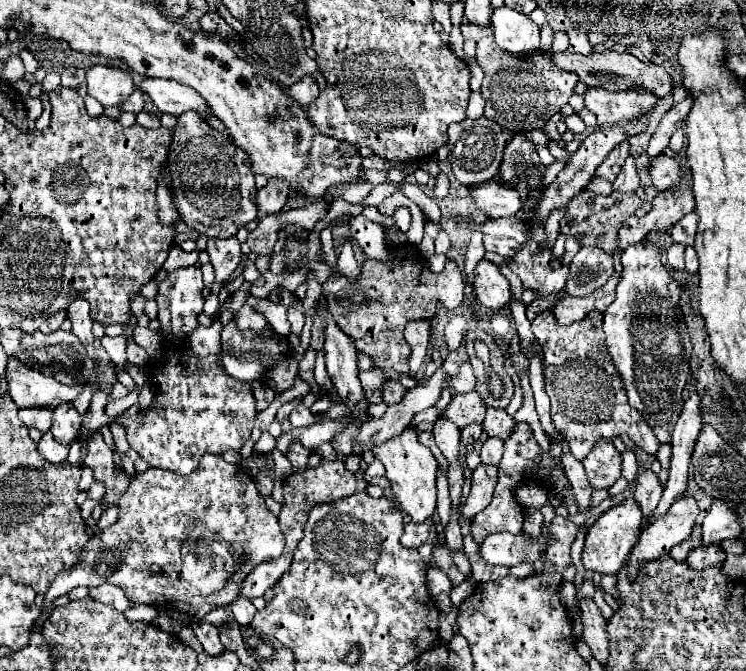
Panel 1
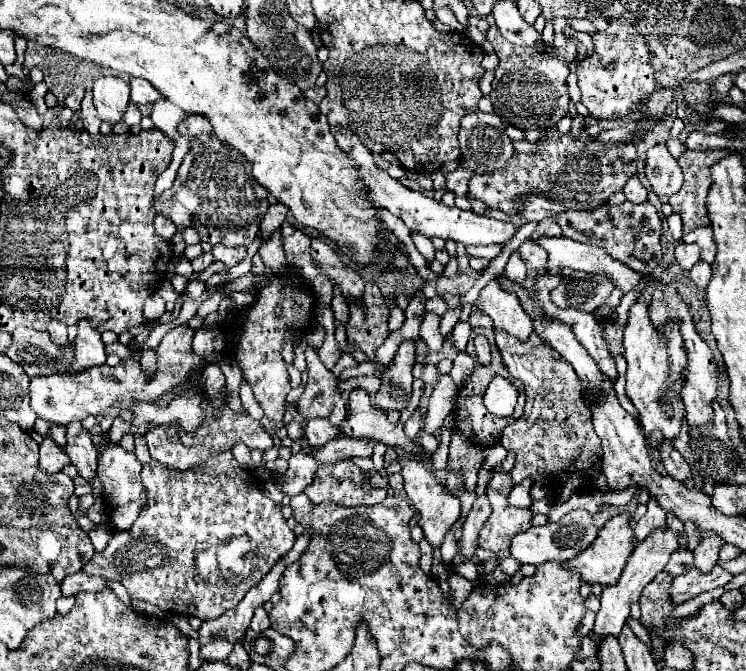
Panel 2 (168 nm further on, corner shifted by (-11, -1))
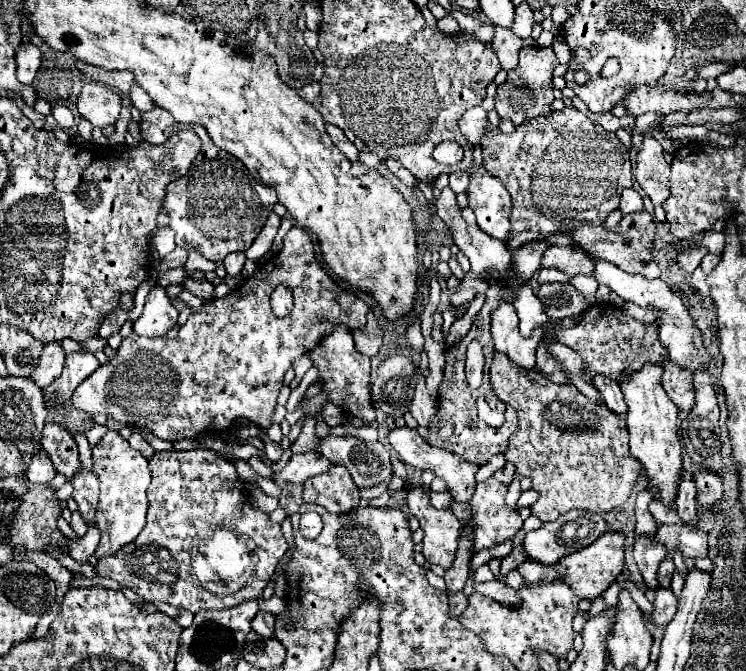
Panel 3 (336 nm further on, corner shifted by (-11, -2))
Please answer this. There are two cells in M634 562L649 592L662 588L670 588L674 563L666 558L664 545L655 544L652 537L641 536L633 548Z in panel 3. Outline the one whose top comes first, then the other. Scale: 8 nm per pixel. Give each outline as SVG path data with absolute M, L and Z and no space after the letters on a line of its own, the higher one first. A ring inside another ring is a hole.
M641 536L634 544L633 557L648 591L658 589L660 585L657 572L660 563L666 558L664 545L655 544L652 537Z
M664 558L664 561L660 563L657 576L659 585L662 588L670 588L674 568L675 566L671 558Z

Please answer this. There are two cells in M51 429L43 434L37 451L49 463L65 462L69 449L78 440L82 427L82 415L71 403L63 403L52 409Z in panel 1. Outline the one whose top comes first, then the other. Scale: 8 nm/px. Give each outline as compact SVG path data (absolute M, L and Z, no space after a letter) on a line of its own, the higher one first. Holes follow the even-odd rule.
M63 403L52 409L51 433L61 445L72 446L78 440L82 427L82 415L71 403Z
M50 430L43 434L39 443L37 443L37 451L41 457L44 457L45 461L54 464L65 462L68 457L69 449L70 446L59 444Z

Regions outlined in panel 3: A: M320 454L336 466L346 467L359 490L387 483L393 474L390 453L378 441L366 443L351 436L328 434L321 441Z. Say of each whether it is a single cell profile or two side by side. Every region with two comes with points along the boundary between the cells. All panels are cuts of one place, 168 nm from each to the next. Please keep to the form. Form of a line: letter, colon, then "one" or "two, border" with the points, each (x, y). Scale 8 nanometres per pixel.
A: one

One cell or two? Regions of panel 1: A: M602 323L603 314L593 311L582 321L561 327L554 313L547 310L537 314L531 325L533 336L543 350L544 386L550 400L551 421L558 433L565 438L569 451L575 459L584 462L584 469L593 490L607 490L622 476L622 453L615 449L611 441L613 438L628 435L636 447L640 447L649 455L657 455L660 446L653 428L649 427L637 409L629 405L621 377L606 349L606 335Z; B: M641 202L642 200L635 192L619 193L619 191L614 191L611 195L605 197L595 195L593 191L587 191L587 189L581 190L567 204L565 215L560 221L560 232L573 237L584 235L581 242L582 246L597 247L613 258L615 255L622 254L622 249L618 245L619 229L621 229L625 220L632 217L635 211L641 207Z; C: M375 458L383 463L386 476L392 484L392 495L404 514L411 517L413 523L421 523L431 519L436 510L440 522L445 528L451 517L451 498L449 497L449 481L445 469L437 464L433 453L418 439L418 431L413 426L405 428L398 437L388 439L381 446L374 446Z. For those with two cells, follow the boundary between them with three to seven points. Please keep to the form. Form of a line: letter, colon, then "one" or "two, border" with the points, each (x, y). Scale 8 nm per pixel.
A: two, border (610, 440), (608, 438), (601, 438), (583, 458), (584, 461)
B: one
C: two, border (438, 466), (434, 477), (437, 490), (437, 509)

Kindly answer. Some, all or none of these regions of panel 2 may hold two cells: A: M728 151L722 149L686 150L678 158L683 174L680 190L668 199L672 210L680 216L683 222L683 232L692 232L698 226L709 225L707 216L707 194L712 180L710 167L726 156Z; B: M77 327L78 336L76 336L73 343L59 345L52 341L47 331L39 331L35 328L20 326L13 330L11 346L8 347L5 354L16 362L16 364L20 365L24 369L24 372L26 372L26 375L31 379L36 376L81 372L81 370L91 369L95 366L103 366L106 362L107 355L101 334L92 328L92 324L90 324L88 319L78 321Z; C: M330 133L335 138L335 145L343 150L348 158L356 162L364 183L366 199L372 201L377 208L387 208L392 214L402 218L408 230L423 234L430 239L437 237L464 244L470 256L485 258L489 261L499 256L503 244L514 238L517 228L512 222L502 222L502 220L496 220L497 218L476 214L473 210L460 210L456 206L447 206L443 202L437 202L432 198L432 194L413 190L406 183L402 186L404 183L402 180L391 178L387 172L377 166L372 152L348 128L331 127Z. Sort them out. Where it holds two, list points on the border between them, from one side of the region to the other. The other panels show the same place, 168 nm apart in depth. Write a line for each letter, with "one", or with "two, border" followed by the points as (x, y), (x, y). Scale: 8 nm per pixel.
A: one
B: two, border (73, 342), (74, 356), (68, 367), (69, 371)
C: two, border (466, 246), (471, 243), (475, 245), (499, 243), (502, 246)

